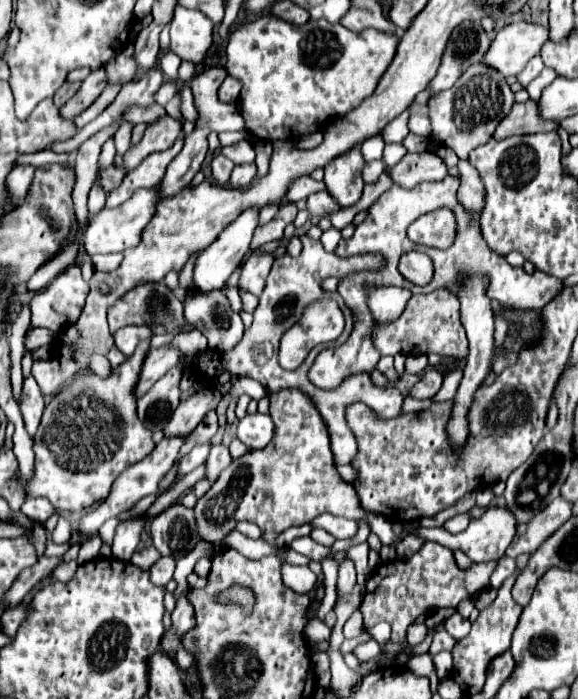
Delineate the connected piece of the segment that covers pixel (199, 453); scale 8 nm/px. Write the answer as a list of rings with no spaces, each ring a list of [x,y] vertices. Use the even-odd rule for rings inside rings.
[[[200,444],[200,446],[194,446],[184,458],[178,460],[178,474],[184,476],[188,472],[192,472],[194,468],[202,466],[208,458],[208,452],[210,452],[210,444]]]

